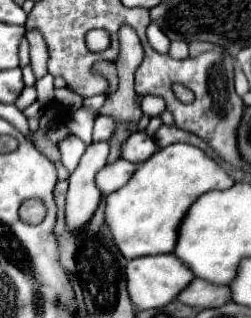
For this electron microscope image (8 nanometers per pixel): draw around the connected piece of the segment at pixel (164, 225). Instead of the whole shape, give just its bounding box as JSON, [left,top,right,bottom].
[104,143,234,259]

